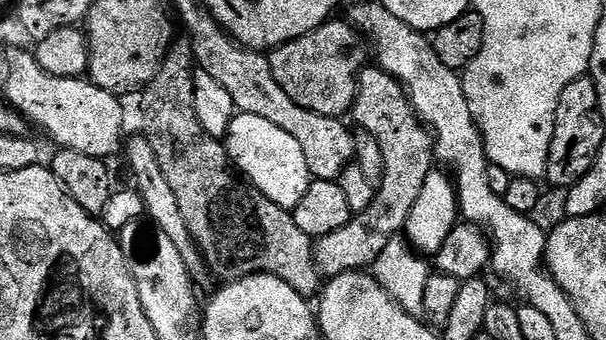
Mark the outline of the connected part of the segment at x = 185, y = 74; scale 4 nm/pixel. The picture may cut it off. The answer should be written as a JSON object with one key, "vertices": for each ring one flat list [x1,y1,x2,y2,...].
{"vertices":[[185,37,175,38,170,46,166,49,166,56,162,59,160,69,156,73,156,77,150,84,143,87,140,92,142,98,142,127,144,130,144,138,152,145,152,153,156,153,156,161,160,161,160,169,164,169,164,177,168,180,168,186,172,188,172,193,176,193,176,205,180,205,180,213,184,213,184,225,188,225,190,236,194,239,198,251,206,261,210,274,218,281,233,281,243,279,249,275,275,275,283,279,288,285,292,285,292,289,296,289,296,293,307,297,314,297,319,294,320,288,323,286,323,276,318,273,318,266,314,260,315,240,311,239,308,233,304,233,304,229,296,226,293,214,289,210,286,211,281,202,276,199,264,197,264,193,257,191,245,178,240,177,239,172,232,166,229,154,219,140,212,138,208,133,204,133,204,125,200,125,200,120,196,117,196,97,194,96,194,73,196,64,194,62,194,54,190,48,190,41]]}

